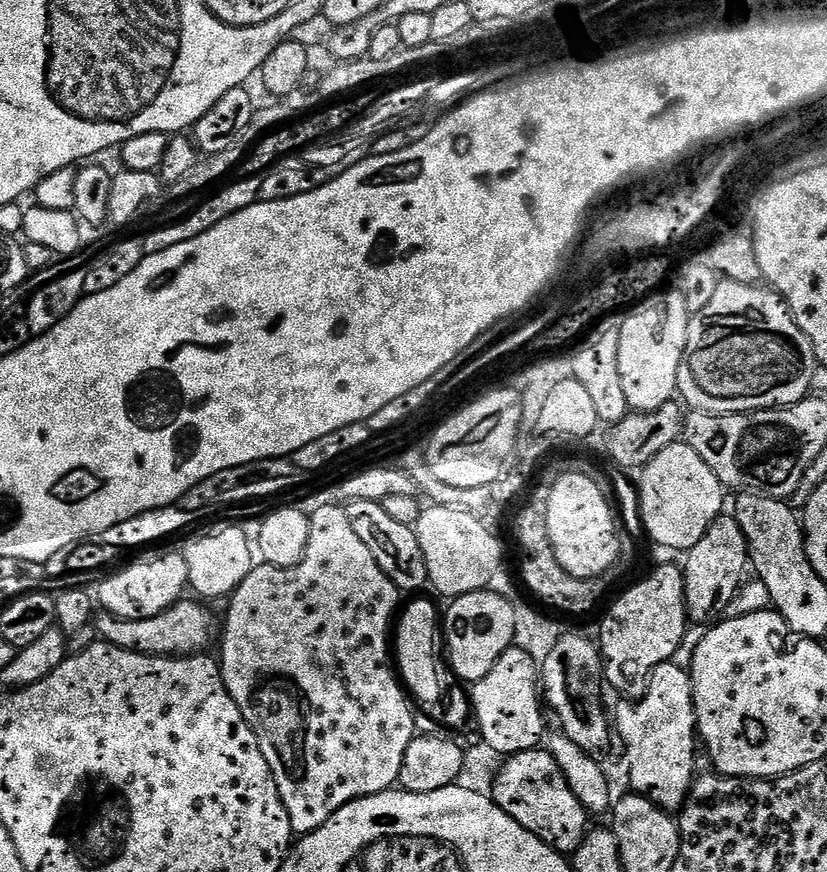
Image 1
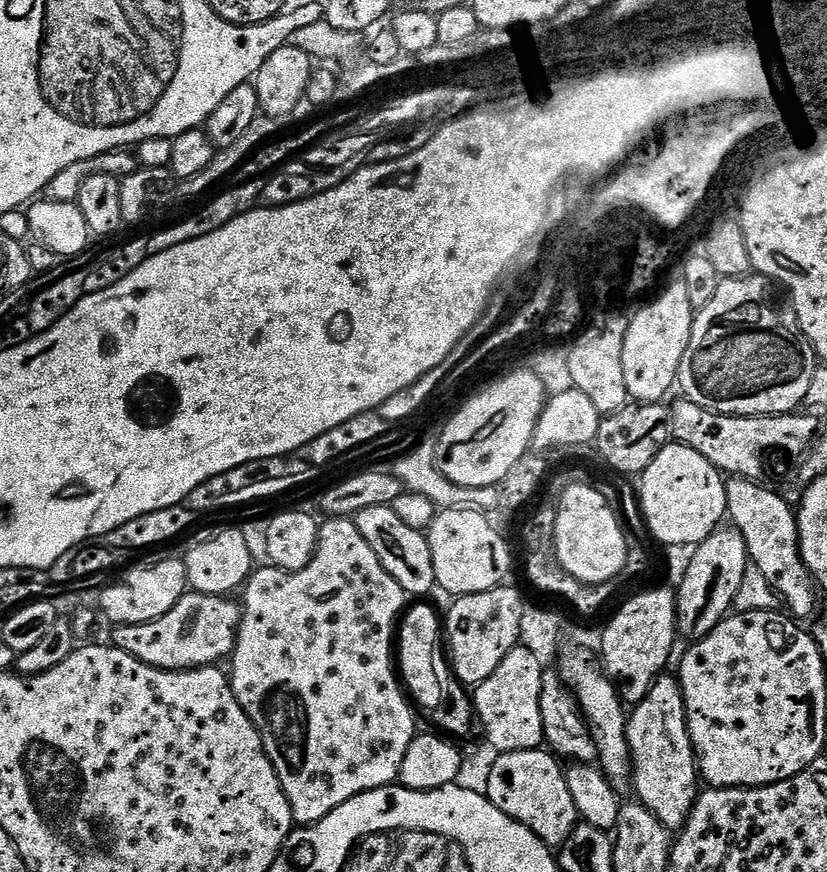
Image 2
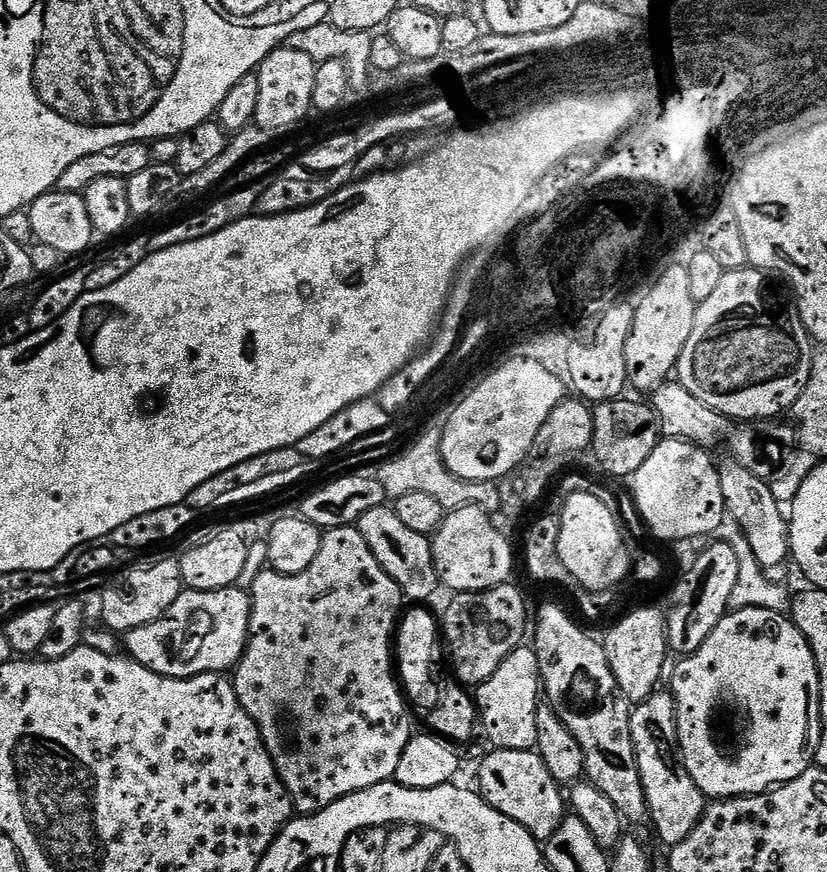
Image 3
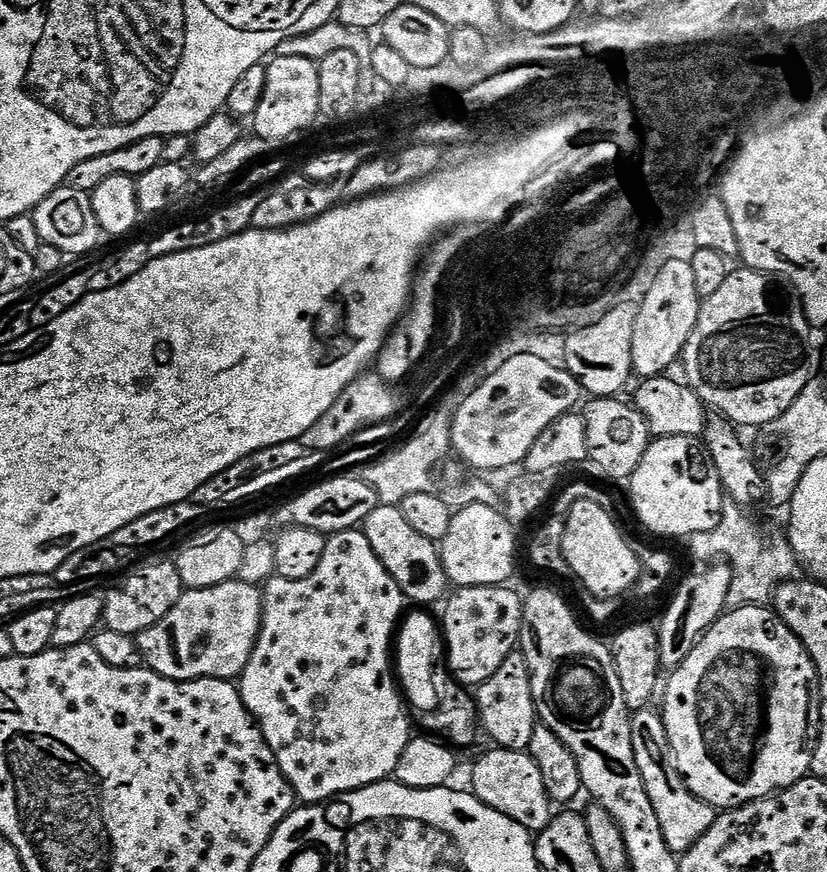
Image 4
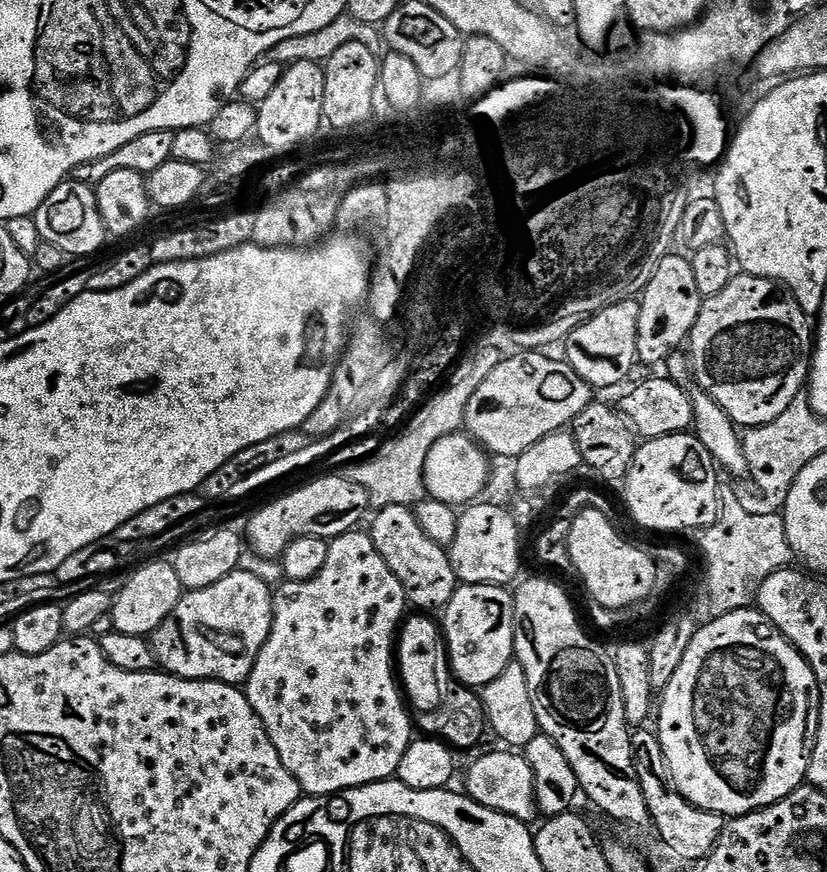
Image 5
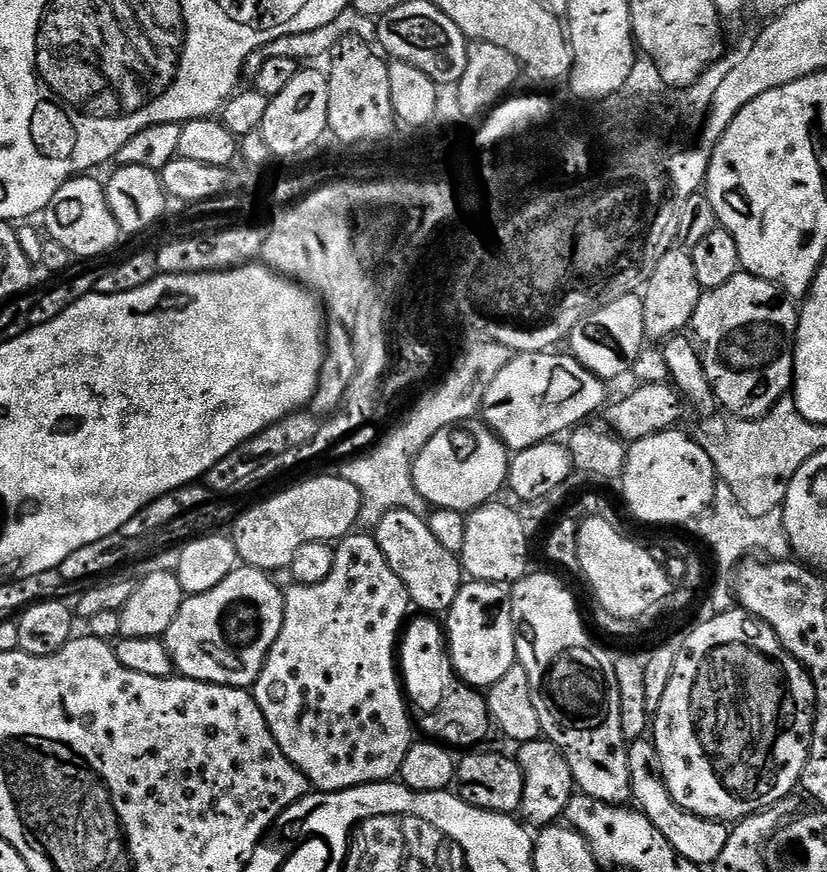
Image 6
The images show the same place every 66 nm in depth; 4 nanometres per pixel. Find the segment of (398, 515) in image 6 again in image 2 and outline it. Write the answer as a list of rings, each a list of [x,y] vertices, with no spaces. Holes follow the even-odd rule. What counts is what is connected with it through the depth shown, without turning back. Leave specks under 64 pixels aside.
[[[386,504],[370,506],[356,513],[354,519],[358,534],[362,534],[366,542],[370,542],[370,550],[378,554],[378,562],[382,562],[386,574],[390,574],[390,578],[394,578],[394,582],[402,586],[404,593],[409,597],[416,596],[412,598],[424,598],[428,591],[436,588],[434,560],[430,558],[430,544],[425,533],[404,525],[398,514],[394,514],[391,506]]]

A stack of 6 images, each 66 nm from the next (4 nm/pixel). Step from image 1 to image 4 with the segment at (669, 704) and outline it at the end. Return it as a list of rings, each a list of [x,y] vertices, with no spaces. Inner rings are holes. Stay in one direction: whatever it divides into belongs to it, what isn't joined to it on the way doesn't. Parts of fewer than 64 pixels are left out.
[[[645,710],[632,716],[634,762],[638,774],[642,774],[642,782],[646,782],[646,794],[650,794],[654,814],[658,814],[658,826],[662,826],[662,838],[666,838],[666,846],[670,846],[672,852],[682,854],[686,850],[690,850],[690,846],[694,846],[694,842],[698,842],[698,838],[702,838],[702,834],[706,834],[706,830],[710,830],[710,826],[714,826],[718,810],[714,806],[702,802],[702,798],[698,798],[686,786],[686,782],[680,777],[680,771],[676,769],[675,760],[672,759],[672,747],[670,747],[670,738],[666,734],[664,717],[659,711],[652,711]]]

